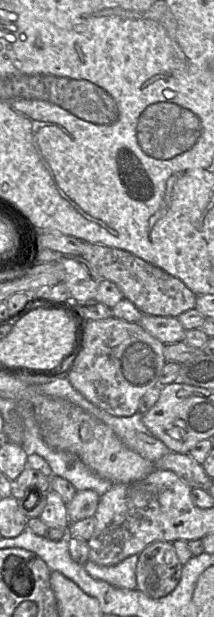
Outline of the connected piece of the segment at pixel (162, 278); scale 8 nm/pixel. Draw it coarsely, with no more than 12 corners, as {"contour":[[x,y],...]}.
{"contour":[[84,242],[82,257],[145,315],[177,318],[197,296],[128,251]]}

